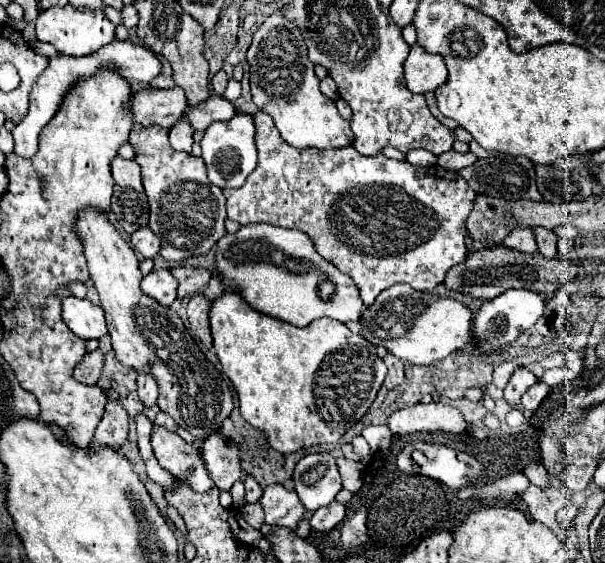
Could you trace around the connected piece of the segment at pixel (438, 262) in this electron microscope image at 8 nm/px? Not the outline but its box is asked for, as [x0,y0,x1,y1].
[223,111,477,305]

